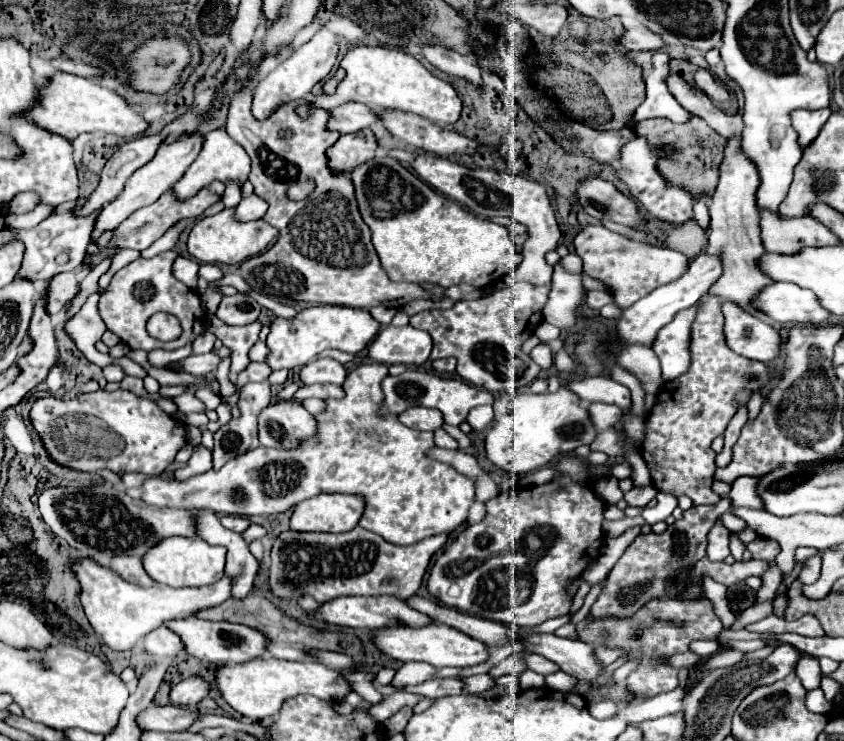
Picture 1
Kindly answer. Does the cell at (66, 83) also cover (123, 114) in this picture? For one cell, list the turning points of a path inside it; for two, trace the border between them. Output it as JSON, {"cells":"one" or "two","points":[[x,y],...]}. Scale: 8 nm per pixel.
{"cells":"one","points":[[92,105]]}

